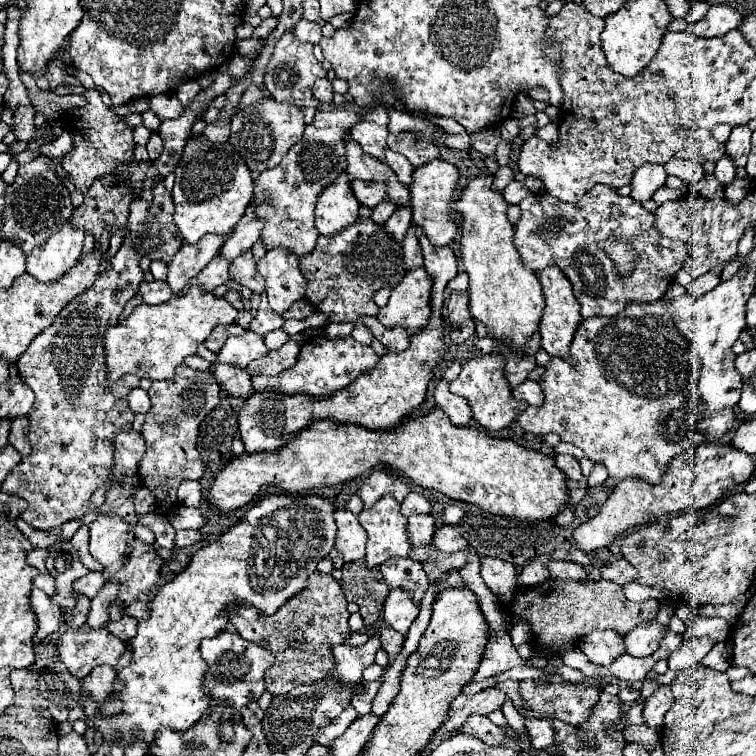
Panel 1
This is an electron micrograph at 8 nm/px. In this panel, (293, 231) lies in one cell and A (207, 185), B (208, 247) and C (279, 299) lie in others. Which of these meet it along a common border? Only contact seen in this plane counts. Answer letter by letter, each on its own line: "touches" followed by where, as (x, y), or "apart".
A: touches (252, 190)
B: apart
C: touches (286, 250)

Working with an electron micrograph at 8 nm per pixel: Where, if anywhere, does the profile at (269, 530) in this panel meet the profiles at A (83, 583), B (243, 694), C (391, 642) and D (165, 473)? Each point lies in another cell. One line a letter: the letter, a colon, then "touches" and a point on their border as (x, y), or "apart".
A: apart
B: touches (207, 664)
C: apart
D: apart

